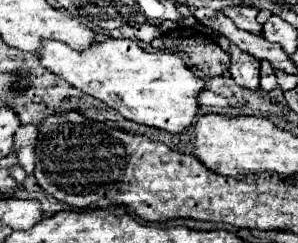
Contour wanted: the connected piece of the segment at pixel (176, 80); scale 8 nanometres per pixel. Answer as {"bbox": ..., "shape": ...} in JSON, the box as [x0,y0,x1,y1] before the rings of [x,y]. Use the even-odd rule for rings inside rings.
{"bbox":[38,38,206,134],"shape":[[[108,38],[84,52],[72,50],[68,44],[44,40],[38,52],[42,66],[62,76],[74,88],[102,100],[118,110],[126,120],[136,124],[182,134],[190,128],[200,110],[198,94],[206,88],[206,80],[198,78],[184,60],[174,52],[144,52],[134,40]]]}

